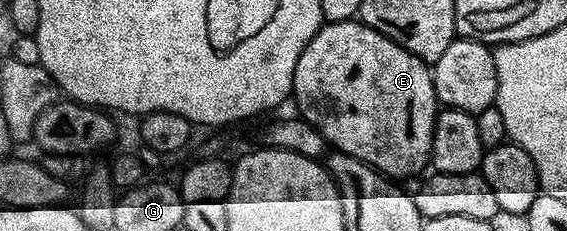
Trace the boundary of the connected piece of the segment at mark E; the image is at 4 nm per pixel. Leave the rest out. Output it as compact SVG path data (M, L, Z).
M360 19L334 24L325 22L318 27L297 59L291 81L291 100L297 103L300 118L317 128L336 151L354 156L386 177L409 176L430 163L433 127L439 111L430 65L391 42L391 38L368 28Z

